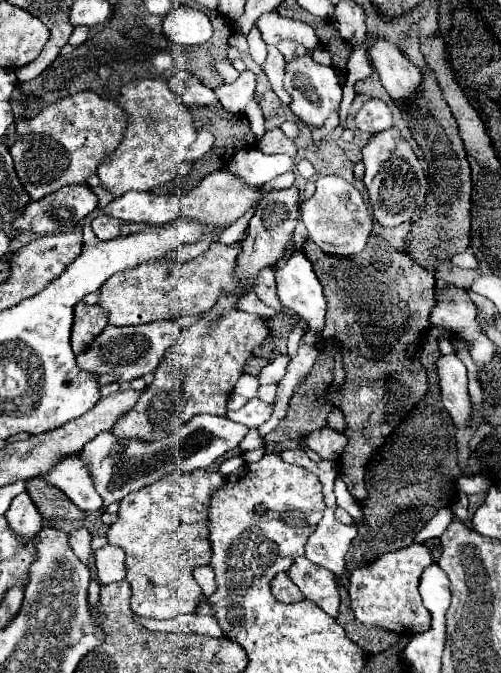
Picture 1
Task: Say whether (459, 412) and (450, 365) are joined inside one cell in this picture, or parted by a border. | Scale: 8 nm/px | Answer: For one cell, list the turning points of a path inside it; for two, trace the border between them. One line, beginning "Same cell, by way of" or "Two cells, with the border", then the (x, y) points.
Same cell, by way of (453, 388)

